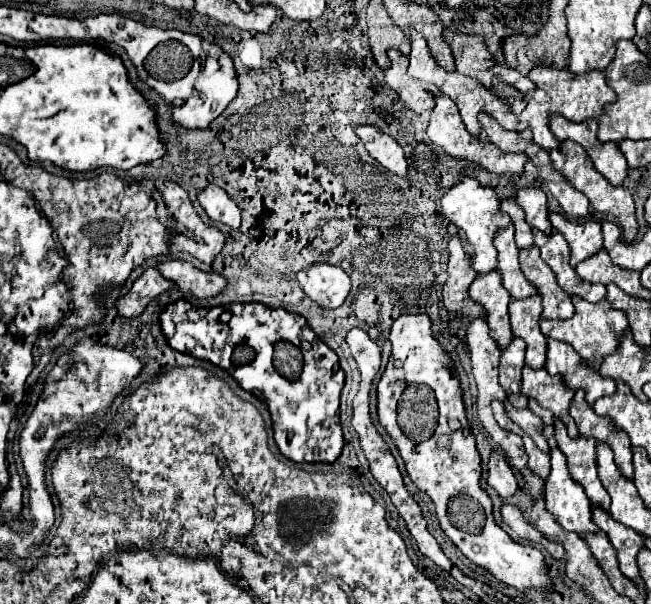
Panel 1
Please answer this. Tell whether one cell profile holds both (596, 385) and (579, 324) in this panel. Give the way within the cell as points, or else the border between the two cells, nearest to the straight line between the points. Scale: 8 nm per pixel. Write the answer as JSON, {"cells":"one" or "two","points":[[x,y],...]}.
{"cells":"two","points":[[548,338],[570,344],[573,346],[574,351],[577,351],[577,354],[587,364],[590,364],[590,367],[600,371]]}

